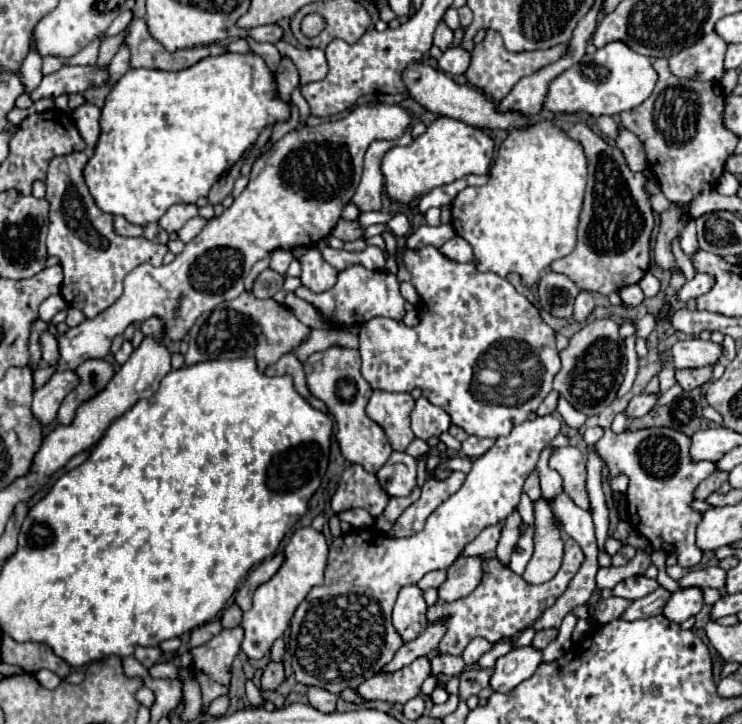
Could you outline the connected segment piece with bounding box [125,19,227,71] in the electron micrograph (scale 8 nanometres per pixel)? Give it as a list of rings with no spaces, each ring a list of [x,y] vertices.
[[[131,21],[129,23],[129,37],[125,45],[131,49],[131,67],[145,67],[145,69],[165,69],[165,71],[181,71],[209,55],[223,55],[227,53],[225,45],[213,43],[203,47],[191,47],[181,51],[167,51],[159,41],[151,37],[147,31],[145,21]]]

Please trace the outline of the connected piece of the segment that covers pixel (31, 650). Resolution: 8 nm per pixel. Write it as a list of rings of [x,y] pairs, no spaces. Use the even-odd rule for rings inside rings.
[[[3,635],[1,657],[3,663],[19,665],[27,673],[49,669],[61,679],[65,679],[71,673],[71,667],[65,661],[61,661],[49,647],[39,643],[17,643],[9,635]]]

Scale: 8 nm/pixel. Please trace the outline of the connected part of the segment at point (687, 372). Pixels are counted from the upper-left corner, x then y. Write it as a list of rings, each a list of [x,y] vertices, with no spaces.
[[[699,367],[699,369],[677,369],[675,371],[677,383],[685,389],[691,391],[695,387],[705,385],[711,379],[711,367]]]

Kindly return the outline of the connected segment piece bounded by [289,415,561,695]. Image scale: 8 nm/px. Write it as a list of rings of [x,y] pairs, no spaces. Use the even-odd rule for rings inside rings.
[[[547,415],[547,417],[537,417],[533,421],[525,421],[517,425],[507,437],[499,437],[485,455],[473,461],[473,467],[463,487],[447,501],[443,501],[429,515],[423,531],[419,531],[413,537],[393,539],[385,531],[377,533],[375,529],[359,529],[333,539],[329,547],[325,583],[309,591],[309,595],[297,607],[291,619],[289,649],[293,655],[295,679],[301,685],[321,687],[339,695],[343,689],[357,689],[365,679],[379,673],[393,659],[393,653],[397,653],[397,649],[403,645],[401,637],[397,637],[397,631],[393,629],[391,623],[391,609],[395,605],[399,589],[405,585],[415,585],[429,571],[447,569],[459,557],[461,549],[469,541],[473,541],[485,527],[495,525],[497,521],[509,517],[509,513],[519,503],[525,477],[535,469],[539,453],[559,433],[559,427],[561,421],[555,415]]]

